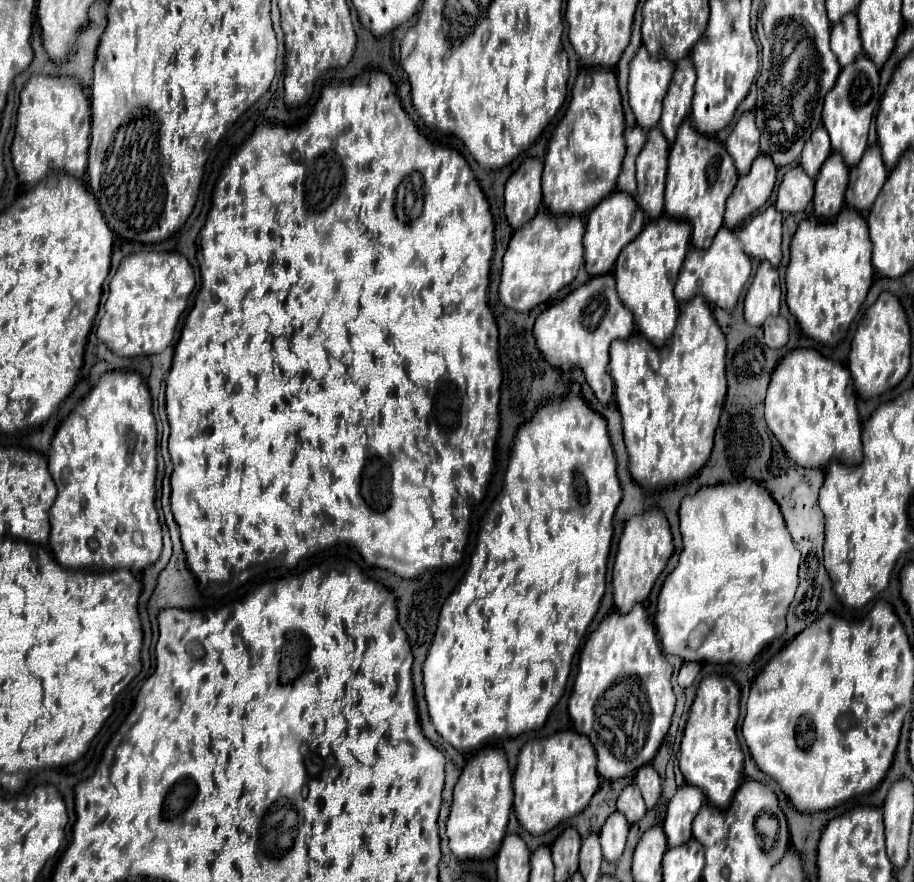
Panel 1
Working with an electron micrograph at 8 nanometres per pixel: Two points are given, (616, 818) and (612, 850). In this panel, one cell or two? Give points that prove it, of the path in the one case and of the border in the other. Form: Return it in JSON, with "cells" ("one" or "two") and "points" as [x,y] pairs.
{"cells":"one","points":[[617,848]]}

